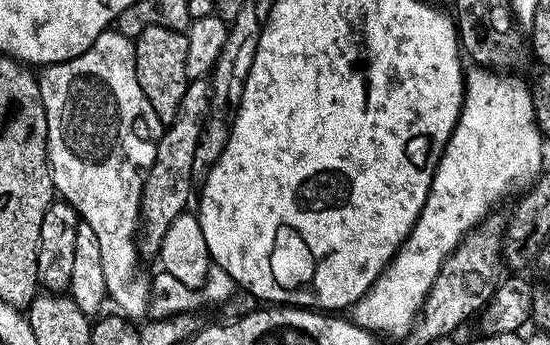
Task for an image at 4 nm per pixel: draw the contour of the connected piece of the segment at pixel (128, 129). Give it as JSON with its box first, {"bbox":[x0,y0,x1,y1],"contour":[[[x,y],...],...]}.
{"bbox":[39,29,163,321],"contour":[[[115,29],[105,31],[91,45],[91,49],[79,53],[79,57],[48,64],[42,70],[45,72],[40,72],[39,86],[47,117],[45,154],[49,160],[49,174],[53,176],[54,192],[75,208],[84,223],[91,225],[99,240],[103,277],[107,281],[108,298],[117,306],[114,308],[126,319],[138,321],[149,314],[149,287],[145,279],[136,279],[141,190],[145,175],[155,161],[157,140],[163,124],[155,109],[151,109],[151,101],[147,101],[143,89],[139,89],[133,44],[134,40],[123,37]]]}

